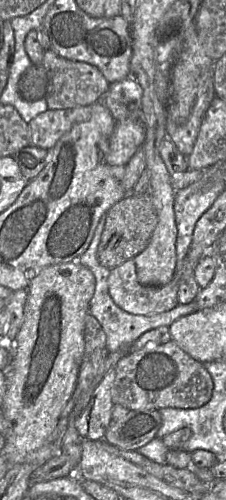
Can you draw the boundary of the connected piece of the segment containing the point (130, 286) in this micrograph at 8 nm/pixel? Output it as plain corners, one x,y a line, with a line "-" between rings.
133,259
125,261
110,270
108,277
109,294
114,302
124,311
136,315
153,315
163,313
177,306
179,278
173,279
164,286
142,285
137,279
136,265

